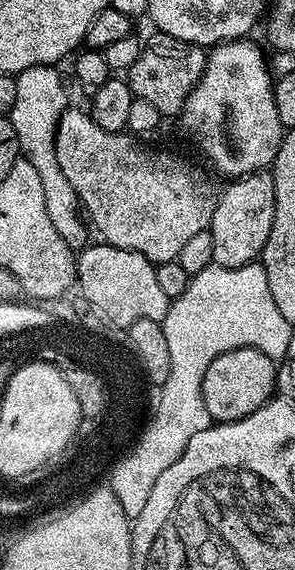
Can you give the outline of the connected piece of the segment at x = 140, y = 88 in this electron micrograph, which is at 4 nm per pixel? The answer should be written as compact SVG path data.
M153 34L150 40L146 39L142 43L139 58L135 58L135 66L129 68L129 88L134 96L152 102L162 118L169 118L184 109L191 90L195 90L205 72L206 55L206 49L202 45Z

